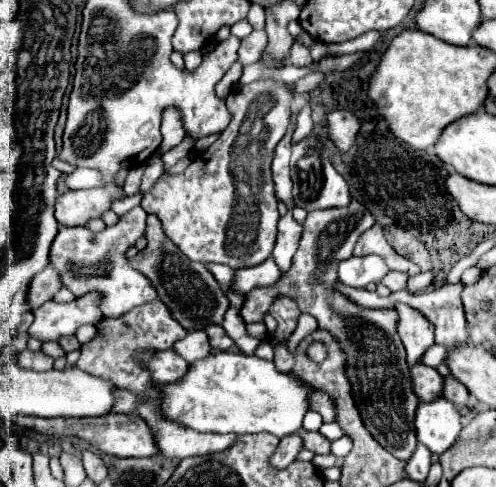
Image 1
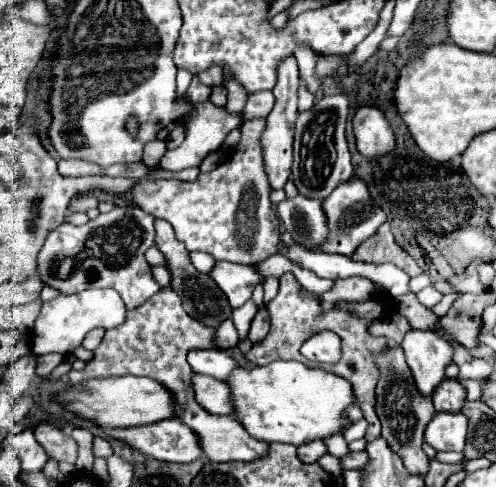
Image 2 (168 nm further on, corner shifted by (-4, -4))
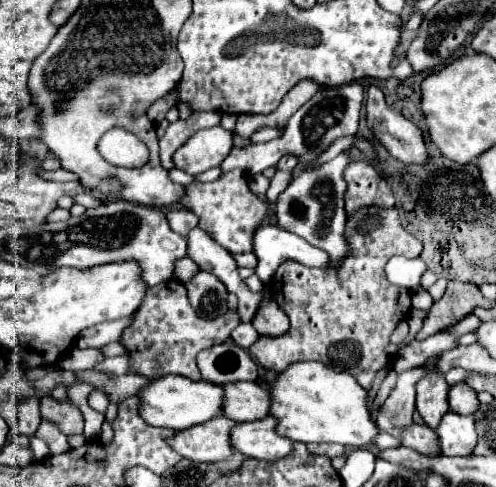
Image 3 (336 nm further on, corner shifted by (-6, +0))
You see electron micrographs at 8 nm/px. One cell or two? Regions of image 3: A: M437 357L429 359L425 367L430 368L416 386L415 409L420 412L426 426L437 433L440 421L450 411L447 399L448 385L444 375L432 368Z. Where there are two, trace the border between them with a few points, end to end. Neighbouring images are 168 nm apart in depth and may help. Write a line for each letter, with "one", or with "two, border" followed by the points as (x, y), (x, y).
A: one

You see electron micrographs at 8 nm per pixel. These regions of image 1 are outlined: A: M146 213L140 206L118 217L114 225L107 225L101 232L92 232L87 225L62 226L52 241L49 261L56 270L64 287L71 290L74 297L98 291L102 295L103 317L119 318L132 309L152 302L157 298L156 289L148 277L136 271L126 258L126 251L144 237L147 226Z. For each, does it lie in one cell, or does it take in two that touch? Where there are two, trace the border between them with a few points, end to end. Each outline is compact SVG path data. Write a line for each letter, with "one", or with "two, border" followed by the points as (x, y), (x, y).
A: one

